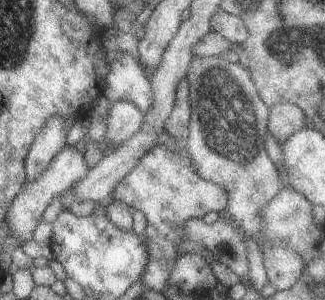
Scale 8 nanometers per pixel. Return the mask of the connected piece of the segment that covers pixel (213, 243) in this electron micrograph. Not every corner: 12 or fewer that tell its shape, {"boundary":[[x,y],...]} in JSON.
{"boundary":[[222,216],[188,218],[182,235],[245,284],[244,238]]}

